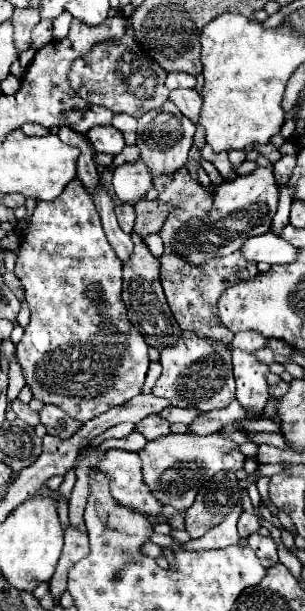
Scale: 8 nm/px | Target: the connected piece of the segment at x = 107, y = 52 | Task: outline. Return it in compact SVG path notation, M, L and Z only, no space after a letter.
M130 25L122 41L104 41L96 45L92 53L76 59L68 79L72 81L72 89L76 89L76 93L86 101L104 105L112 113L126 113L136 119L152 109L158 109L168 99L164 69L160 69L160 65L152 61L152 57L148 57L140 45L136 45Z

